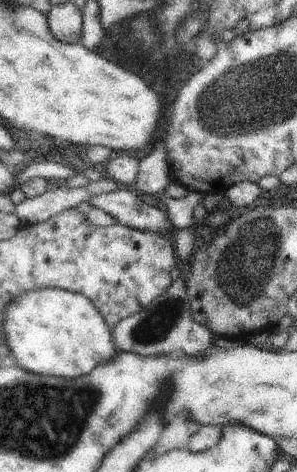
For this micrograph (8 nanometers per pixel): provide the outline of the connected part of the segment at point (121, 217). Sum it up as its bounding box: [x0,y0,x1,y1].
[87,189,173,234]

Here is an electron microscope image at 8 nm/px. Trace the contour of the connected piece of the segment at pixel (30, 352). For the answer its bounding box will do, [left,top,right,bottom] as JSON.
[2,287,118,379]

